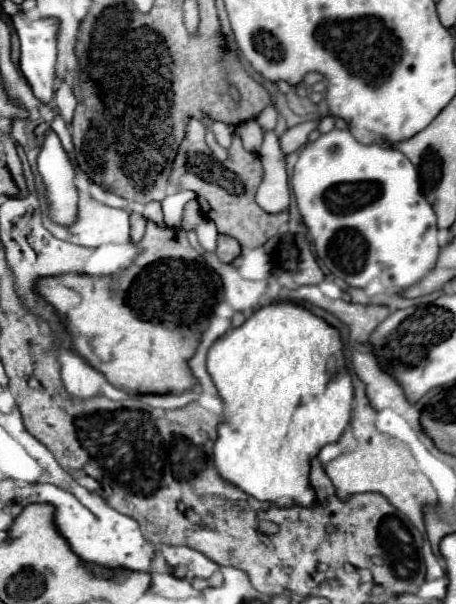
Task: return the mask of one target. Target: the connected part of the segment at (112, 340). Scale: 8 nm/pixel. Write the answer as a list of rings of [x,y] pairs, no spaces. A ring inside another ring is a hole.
[[[149,222],[143,240],[137,244],[137,258],[133,266],[127,268],[125,272],[117,276],[99,276],[99,278],[87,274],[41,278],[37,290],[41,296],[45,296],[49,304],[57,308],[61,320],[65,320],[73,336],[75,352],[81,354],[93,368],[103,372],[105,378],[115,388],[125,390],[129,394],[171,394],[171,392],[183,394],[185,390],[191,390],[197,384],[197,378],[189,368],[189,360],[197,352],[197,342],[201,342],[201,332],[209,324],[213,304],[217,300],[219,276],[189,246],[185,230],[159,228],[153,222]]]

